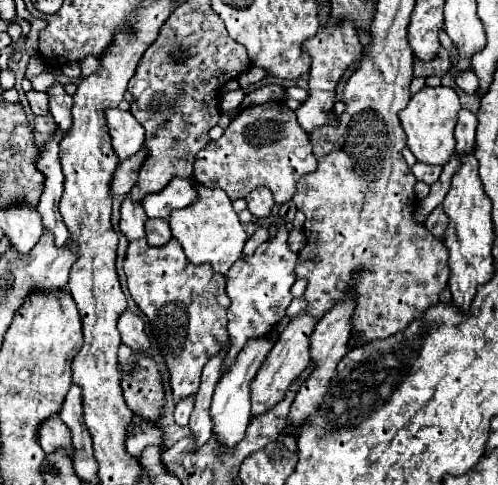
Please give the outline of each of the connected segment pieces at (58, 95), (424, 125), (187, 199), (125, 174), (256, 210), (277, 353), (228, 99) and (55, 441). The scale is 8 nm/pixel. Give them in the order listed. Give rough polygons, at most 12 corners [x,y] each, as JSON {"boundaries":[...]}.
{"boundaries":[[[59,83],[49,87],[49,111],[63,133],[71,129],[71,103]],[[423,87],[399,113],[407,145],[427,165],[455,151],[459,95]],[[175,177],[141,205],[149,217],[169,219],[173,209],[193,203],[191,179]],[[143,147],[119,163],[111,197],[127,195],[147,157]],[[257,187],[247,195],[247,209],[257,219],[271,215],[271,191]],[[319,319],[289,321],[251,383],[251,415],[283,399],[307,367]],[[243,89],[221,95],[221,111],[239,107]],[[59,415],[39,425],[37,441],[45,453],[65,447],[71,453],[71,435]]]}

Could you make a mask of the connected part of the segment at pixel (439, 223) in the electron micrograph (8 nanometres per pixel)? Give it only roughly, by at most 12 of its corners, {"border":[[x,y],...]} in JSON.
{"border":[[443,205],[435,207],[425,221],[425,229],[441,239],[445,235],[447,215]]}

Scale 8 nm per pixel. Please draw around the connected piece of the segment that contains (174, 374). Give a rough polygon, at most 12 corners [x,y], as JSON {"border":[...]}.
{"border":[[175,239],[129,241],[127,289],[195,395],[227,343],[223,275]]}

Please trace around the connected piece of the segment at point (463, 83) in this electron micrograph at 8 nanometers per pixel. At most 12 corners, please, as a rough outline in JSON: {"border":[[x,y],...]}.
{"border":[[473,71],[455,79],[457,87],[469,95],[477,95],[479,79]]}

